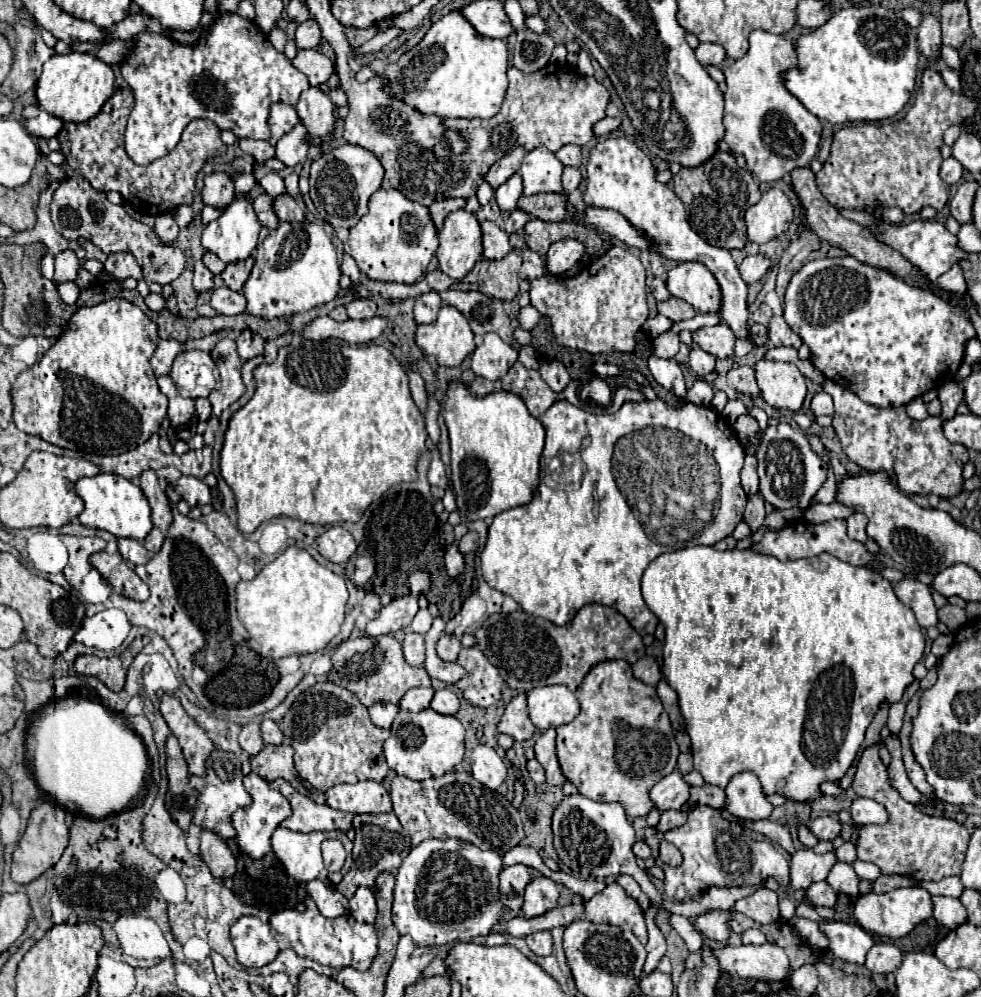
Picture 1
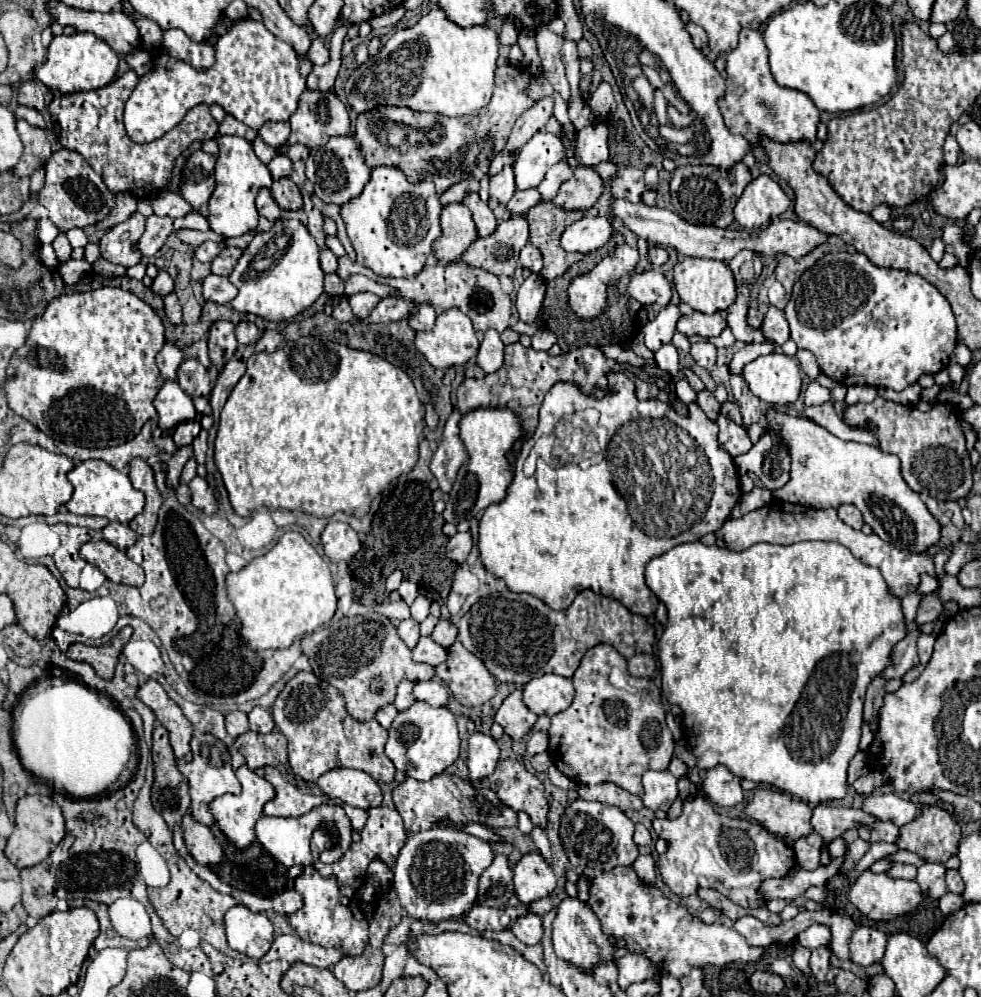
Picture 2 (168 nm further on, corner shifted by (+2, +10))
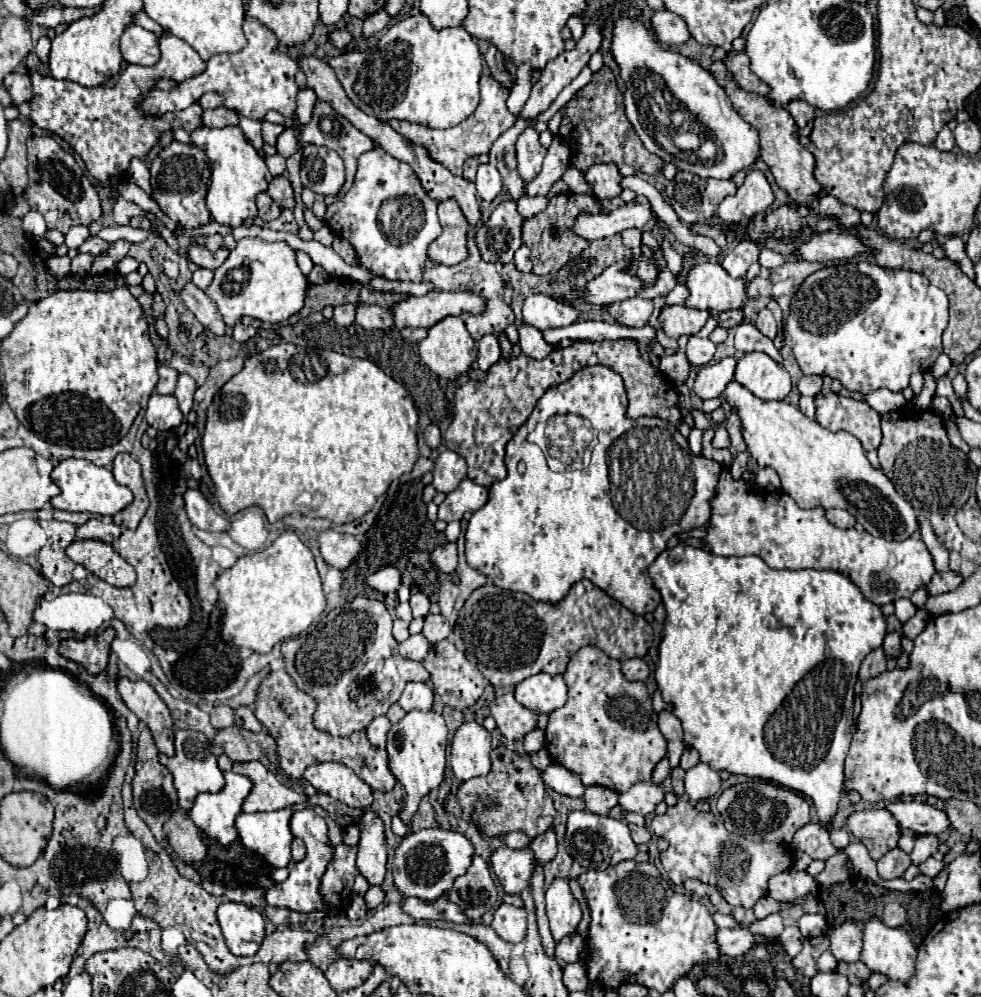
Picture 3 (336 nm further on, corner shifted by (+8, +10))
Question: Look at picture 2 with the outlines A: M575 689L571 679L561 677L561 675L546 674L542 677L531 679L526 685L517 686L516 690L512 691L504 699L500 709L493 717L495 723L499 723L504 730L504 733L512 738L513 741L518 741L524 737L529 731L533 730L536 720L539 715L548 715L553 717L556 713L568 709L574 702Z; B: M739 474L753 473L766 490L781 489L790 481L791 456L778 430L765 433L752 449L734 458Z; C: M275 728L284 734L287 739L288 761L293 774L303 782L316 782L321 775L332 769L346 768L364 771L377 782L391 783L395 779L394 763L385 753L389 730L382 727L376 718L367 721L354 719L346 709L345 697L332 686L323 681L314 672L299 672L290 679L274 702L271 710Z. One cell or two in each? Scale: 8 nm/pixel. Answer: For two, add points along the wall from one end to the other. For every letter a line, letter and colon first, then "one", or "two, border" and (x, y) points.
A: two, border (522, 687), (523, 702), (537, 716)
B: one
C: one

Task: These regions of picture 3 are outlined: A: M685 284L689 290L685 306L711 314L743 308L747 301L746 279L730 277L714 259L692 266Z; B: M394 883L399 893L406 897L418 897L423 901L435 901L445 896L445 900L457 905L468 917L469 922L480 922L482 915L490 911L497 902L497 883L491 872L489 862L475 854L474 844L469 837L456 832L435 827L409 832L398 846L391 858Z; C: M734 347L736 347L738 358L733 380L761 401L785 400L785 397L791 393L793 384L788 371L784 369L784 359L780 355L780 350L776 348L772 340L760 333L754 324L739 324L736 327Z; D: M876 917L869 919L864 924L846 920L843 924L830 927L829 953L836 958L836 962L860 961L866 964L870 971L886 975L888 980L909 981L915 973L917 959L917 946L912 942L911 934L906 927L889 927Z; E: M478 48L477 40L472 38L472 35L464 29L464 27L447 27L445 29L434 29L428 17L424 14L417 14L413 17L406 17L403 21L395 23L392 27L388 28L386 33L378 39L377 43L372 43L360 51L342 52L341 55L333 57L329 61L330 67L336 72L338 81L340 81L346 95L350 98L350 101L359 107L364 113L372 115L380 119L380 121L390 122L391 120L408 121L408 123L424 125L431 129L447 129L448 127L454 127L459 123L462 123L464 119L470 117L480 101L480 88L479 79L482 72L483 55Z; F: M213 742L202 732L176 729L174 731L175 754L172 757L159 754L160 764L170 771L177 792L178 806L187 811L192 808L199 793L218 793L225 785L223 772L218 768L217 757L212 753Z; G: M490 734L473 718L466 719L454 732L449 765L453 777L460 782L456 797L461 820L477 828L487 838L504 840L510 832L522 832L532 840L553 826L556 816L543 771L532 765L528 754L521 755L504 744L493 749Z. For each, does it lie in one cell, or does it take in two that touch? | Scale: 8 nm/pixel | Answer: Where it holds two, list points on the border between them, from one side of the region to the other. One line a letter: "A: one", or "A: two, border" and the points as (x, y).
A: one
B: two, border (474, 853), (466, 870), (452, 882), (445, 895)
C: two, border (738, 355), (750, 351), (763, 352), (782, 364)
D: two, border (862, 925), (860, 927), (859, 959)
E: one
F: one
G: two, border (492, 749), (489, 751), (490, 767), (488, 771), (480, 776), (467, 778), (460, 782)

